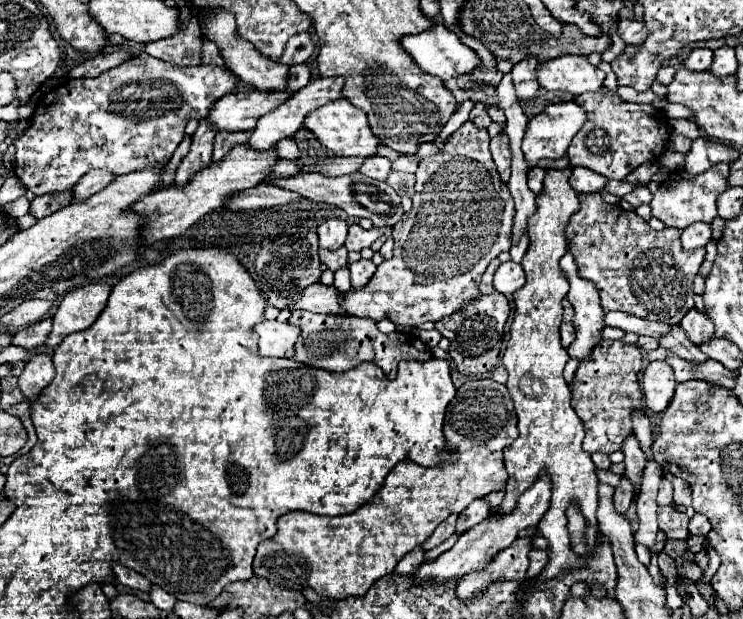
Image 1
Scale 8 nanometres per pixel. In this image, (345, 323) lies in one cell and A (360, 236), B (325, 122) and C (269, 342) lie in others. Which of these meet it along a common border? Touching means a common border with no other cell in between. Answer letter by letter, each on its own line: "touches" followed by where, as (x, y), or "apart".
A: apart
B: apart
C: touches (298, 337)

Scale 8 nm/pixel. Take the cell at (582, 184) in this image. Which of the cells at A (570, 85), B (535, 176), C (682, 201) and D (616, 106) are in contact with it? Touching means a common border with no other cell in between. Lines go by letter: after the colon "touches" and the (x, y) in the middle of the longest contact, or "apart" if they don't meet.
A: apart
B: apart
C: apart
D: touches (592, 170)

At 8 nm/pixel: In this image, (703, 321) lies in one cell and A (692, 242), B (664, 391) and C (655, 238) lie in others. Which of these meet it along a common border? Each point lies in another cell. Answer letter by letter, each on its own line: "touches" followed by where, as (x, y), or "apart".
A: apart
B: apart
C: touches (685, 314)

